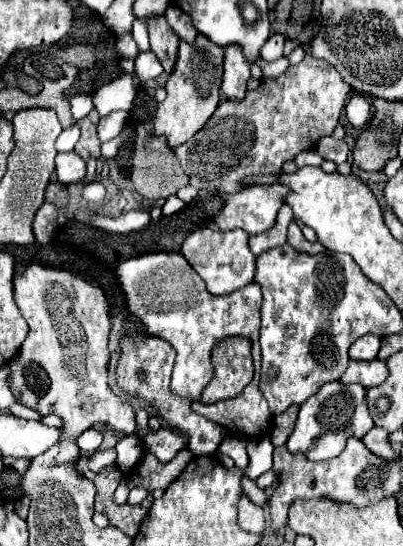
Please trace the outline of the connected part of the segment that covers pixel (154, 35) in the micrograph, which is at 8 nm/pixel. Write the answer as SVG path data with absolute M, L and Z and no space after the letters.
M165 16L147 18L145 24L147 24L147 32L149 32L149 42L153 46L153 54L159 58L163 70L169 74L177 60L179 36L171 30Z

